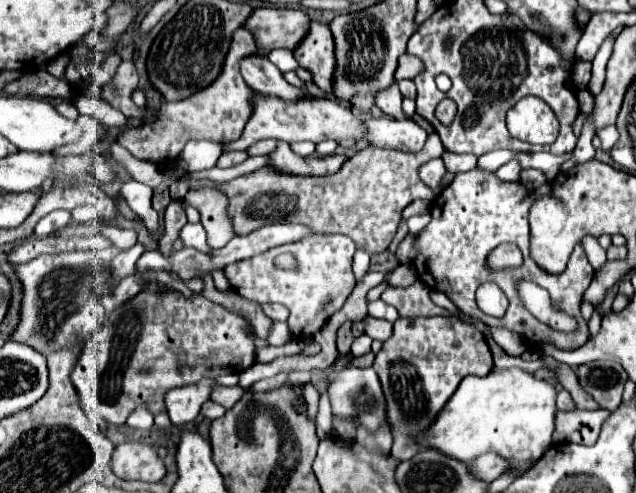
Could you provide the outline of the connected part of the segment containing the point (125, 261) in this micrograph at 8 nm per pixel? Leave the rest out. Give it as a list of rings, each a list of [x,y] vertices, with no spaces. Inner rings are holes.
[[[137,242],[129,251],[123,251],[113,259],[111,265],[113,265],[113,273],[115,273],[115,285],[119,283],[119,279],[133,273],[133,267],[135,267],[137,259],[141,257],[144,251],[146,251],[145,245]]]

